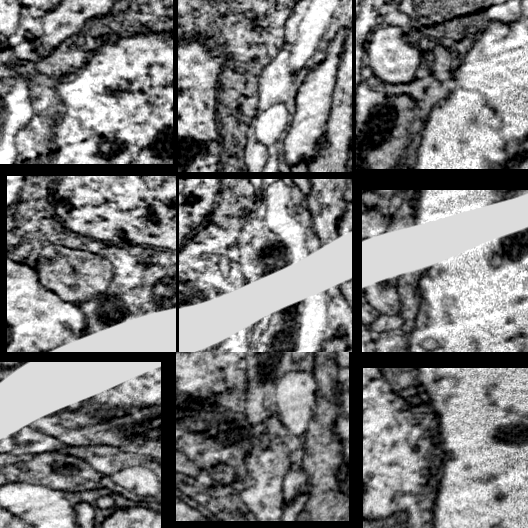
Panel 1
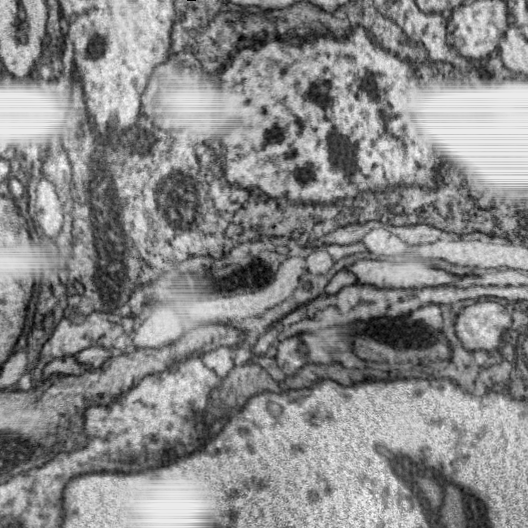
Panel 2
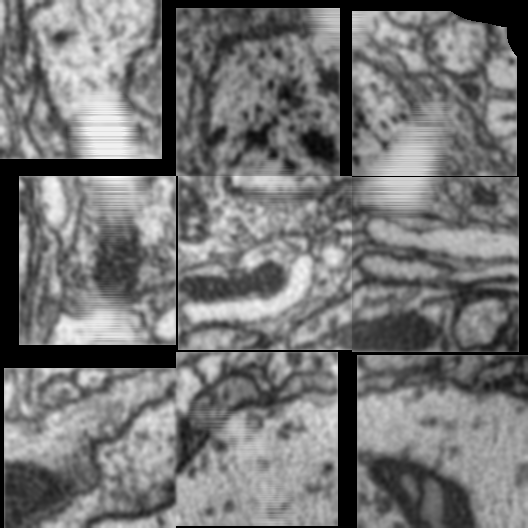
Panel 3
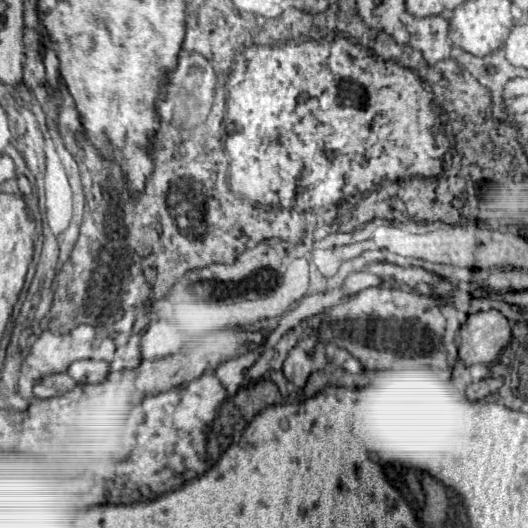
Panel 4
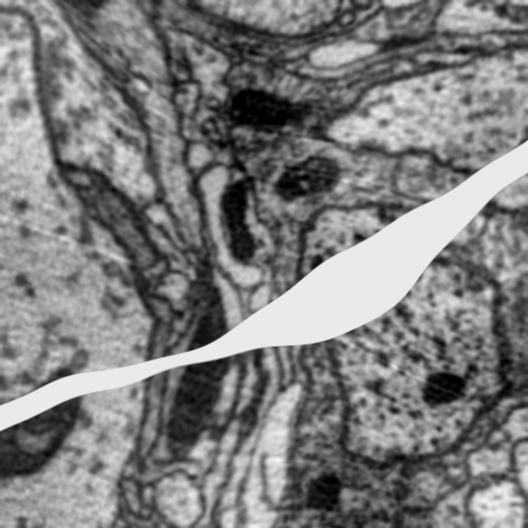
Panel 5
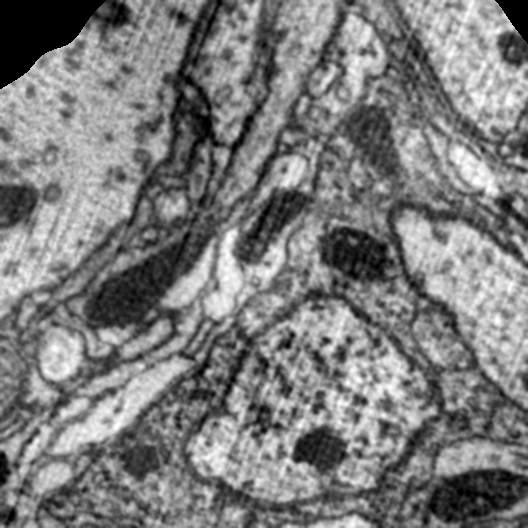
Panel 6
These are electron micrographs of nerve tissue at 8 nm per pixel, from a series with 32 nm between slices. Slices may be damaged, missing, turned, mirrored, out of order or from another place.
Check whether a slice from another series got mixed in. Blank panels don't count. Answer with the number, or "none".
none

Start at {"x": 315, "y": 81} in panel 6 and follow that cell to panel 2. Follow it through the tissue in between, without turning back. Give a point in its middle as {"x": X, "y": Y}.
{"x": 92, "y": 358}

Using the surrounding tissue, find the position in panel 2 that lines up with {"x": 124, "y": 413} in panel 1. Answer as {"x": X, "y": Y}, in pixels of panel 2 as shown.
{"x": 104, "y": 172}

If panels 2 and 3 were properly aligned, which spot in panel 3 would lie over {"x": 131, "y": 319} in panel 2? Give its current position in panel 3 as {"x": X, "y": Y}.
{"x": 141, "y": 312}

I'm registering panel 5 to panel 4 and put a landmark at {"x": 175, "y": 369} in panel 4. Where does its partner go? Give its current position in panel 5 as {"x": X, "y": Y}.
{"x": 171, "y": 163}

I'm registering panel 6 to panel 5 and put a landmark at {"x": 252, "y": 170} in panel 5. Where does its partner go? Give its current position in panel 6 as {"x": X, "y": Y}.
{"x": 324, "y": 194}

